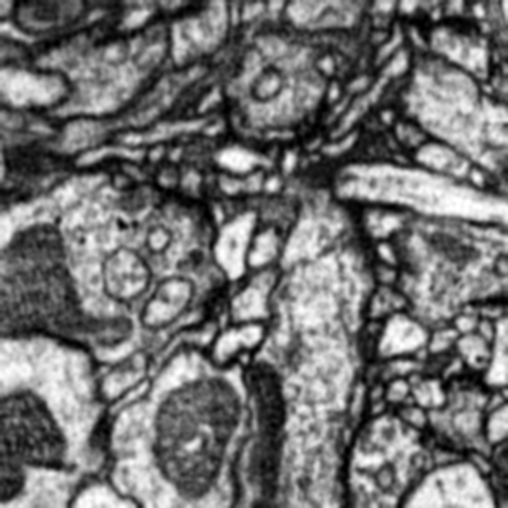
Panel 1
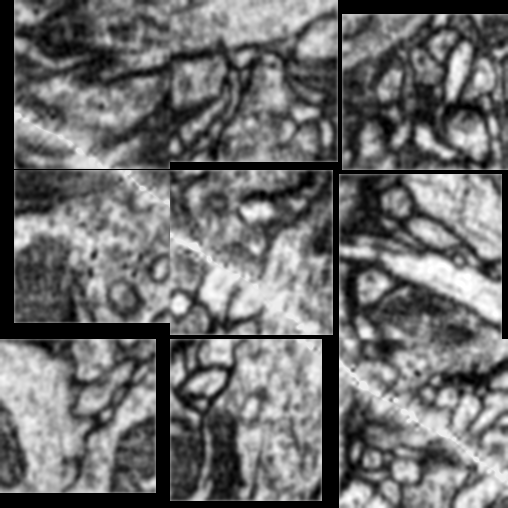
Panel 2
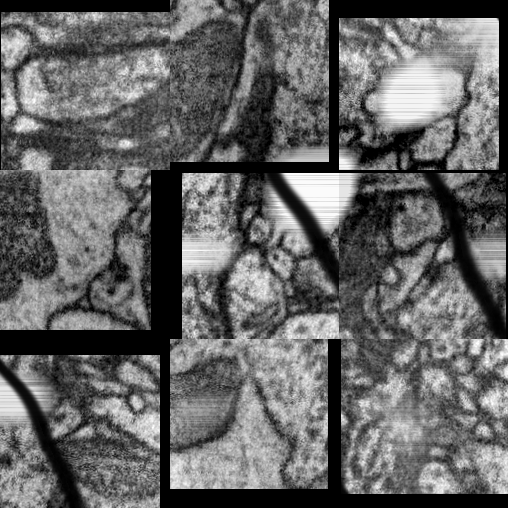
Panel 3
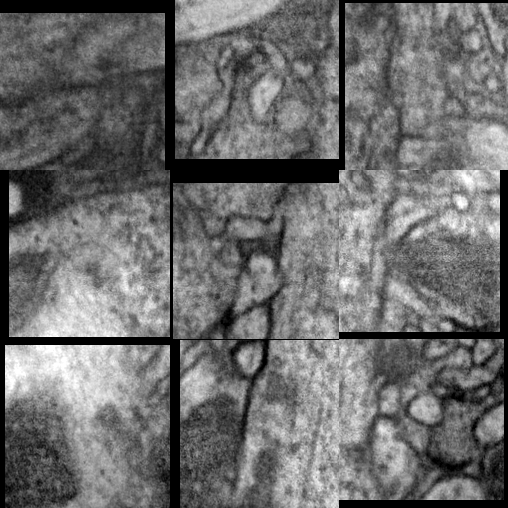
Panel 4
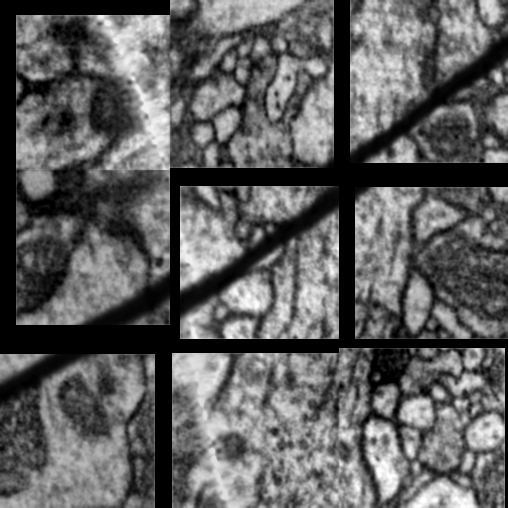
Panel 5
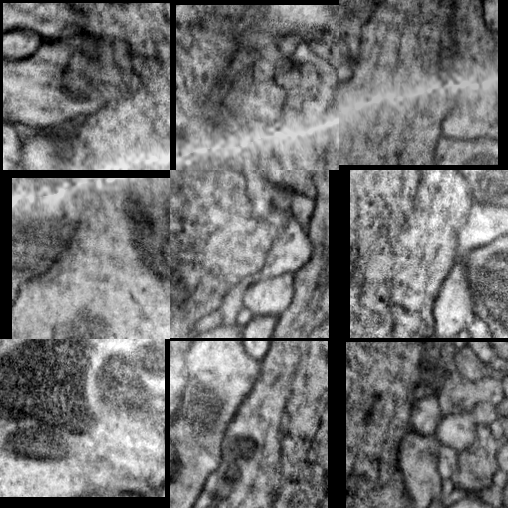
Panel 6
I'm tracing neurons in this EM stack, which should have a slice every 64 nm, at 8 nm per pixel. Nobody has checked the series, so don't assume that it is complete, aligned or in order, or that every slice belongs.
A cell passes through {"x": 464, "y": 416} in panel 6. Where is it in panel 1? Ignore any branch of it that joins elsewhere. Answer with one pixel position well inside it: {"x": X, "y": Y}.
{"x": 432, "y": 393}

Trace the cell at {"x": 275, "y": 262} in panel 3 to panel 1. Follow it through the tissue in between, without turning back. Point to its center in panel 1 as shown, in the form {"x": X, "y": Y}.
{"x": 415, "y": 415}

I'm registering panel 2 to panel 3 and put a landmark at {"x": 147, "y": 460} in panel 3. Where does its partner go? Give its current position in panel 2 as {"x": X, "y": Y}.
{"x": 470, "y": 320}

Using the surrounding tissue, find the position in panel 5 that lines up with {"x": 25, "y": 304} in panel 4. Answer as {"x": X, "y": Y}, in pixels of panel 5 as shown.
{"x": 53, "y": 290}

